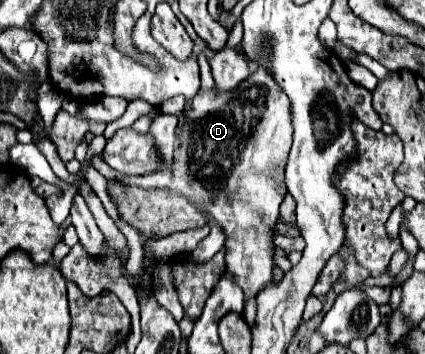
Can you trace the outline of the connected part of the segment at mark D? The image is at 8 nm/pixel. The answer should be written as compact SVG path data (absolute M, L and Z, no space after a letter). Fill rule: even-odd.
M262 68L254 70L248 80L240 82L238 88L224 94L214 94L214 90L206 94L196 94L192 98L192 106L188 110L186 126L182 128L182 144L174 152L174 166L168 172L152 172L148 176L120 176L114 168L110 168L102 157L92 158L92 166L102 172L108 180L116 180L124 186L138 188L170 188L174 192L182 192L190 202L194 202L200 210L210 212L210 216L222 226L226 234L226 270L234 276L236 284L242 286L244 296L252 300L244 302L244 318L250 326L256 322L256 294L272 280L272 226L278 218L280 202L286 194L284 186L284 164L288 158L288 148L292 144L292 108L290 100L280 86L272 80L272 72L264 72Z

